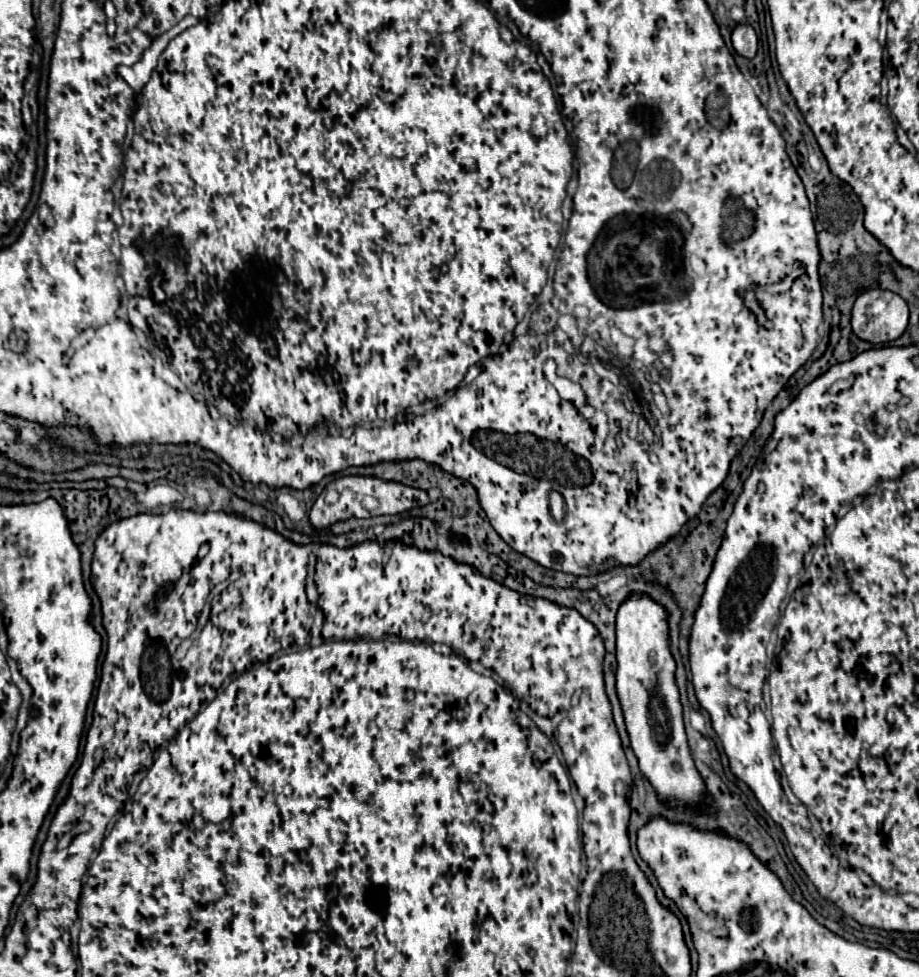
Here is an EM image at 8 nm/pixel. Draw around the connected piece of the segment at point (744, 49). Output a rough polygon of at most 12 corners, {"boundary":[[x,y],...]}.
{"boundary":[[737,25],[731,33],[733,49],[747,59],[757,53],[751,25]]}

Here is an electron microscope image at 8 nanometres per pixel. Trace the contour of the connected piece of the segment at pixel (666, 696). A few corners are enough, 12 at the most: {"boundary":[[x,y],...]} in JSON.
{"boundary":[[617,611],[617,695],[643,775],[703,801],[685,737],[669,613]]}

